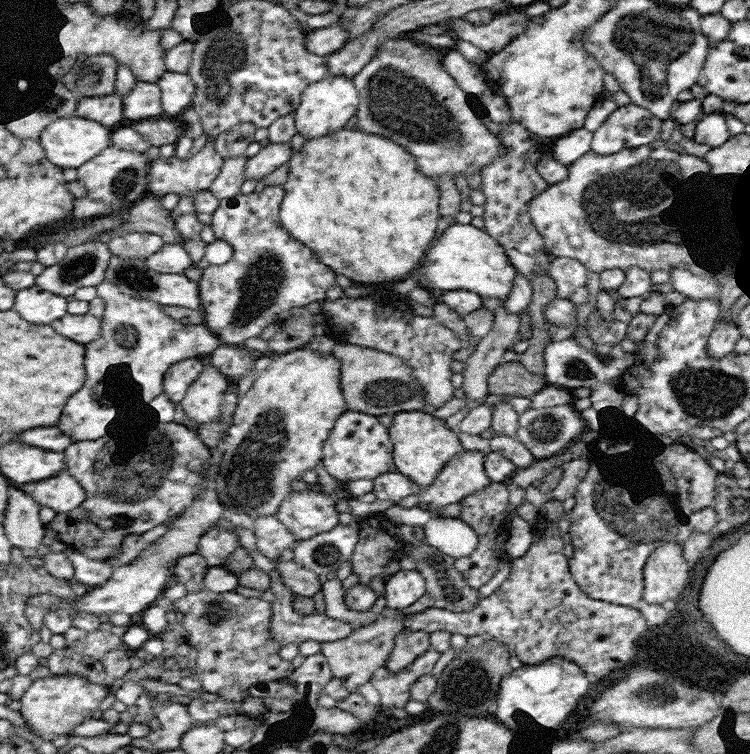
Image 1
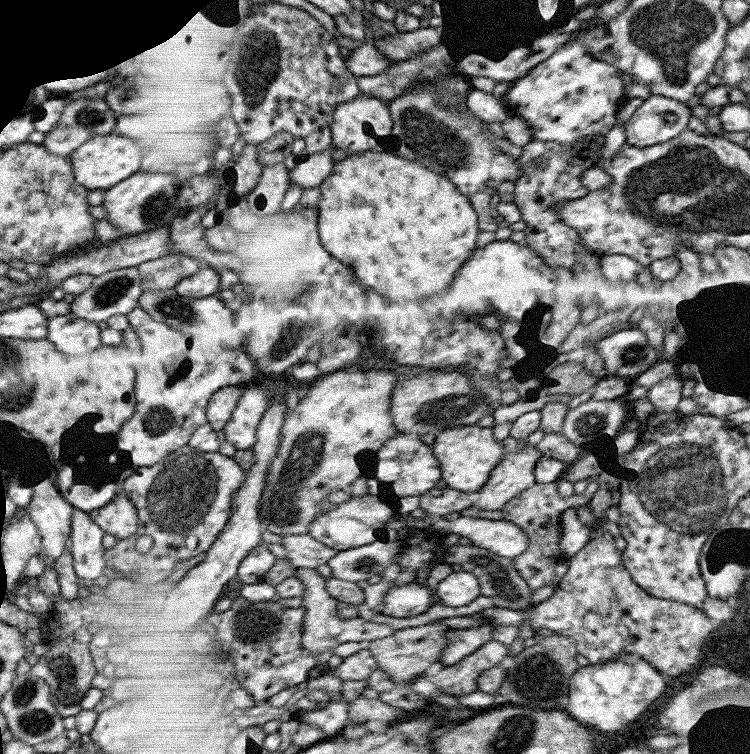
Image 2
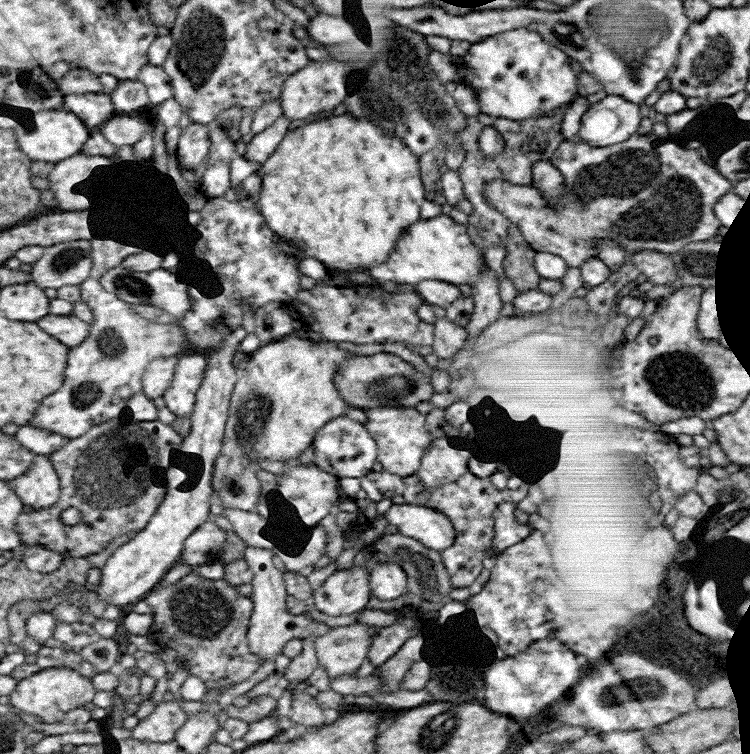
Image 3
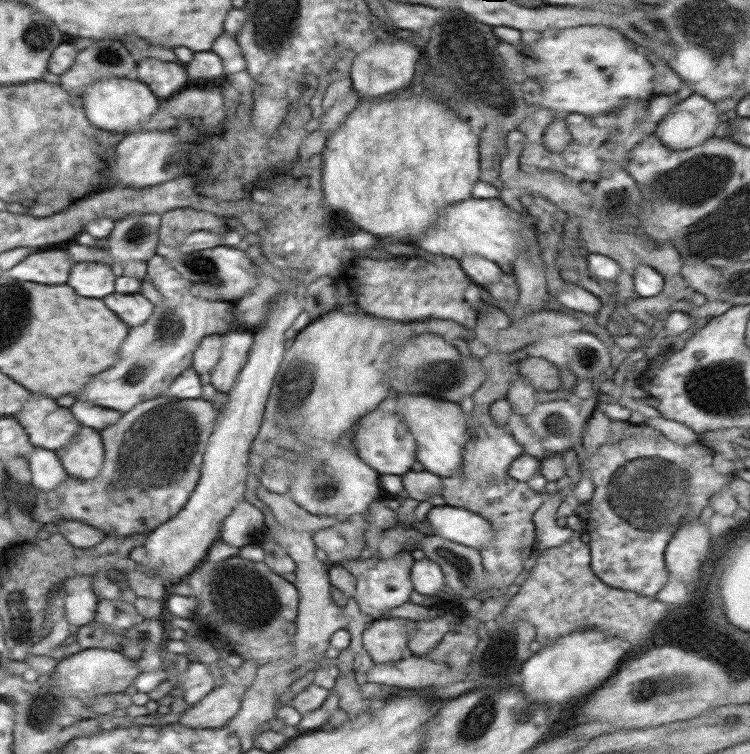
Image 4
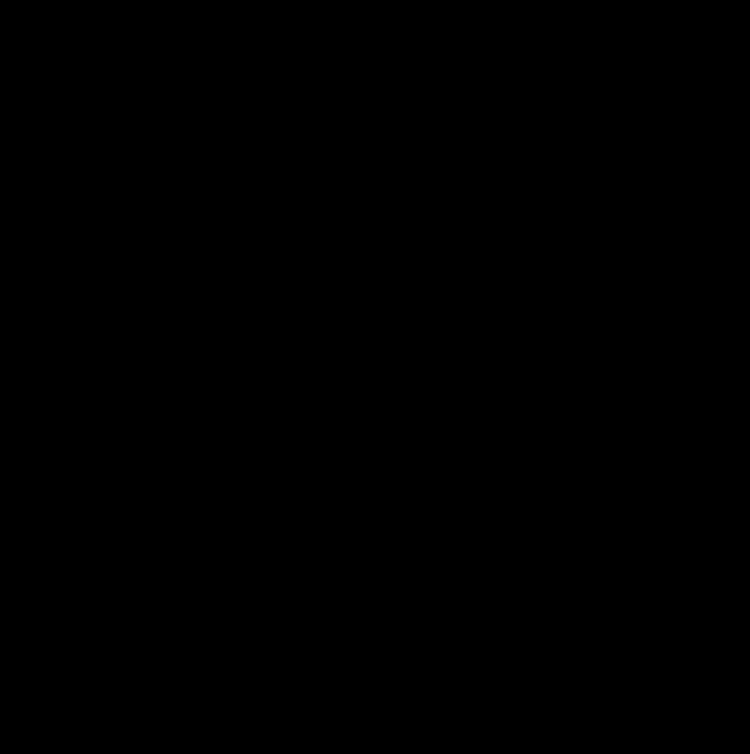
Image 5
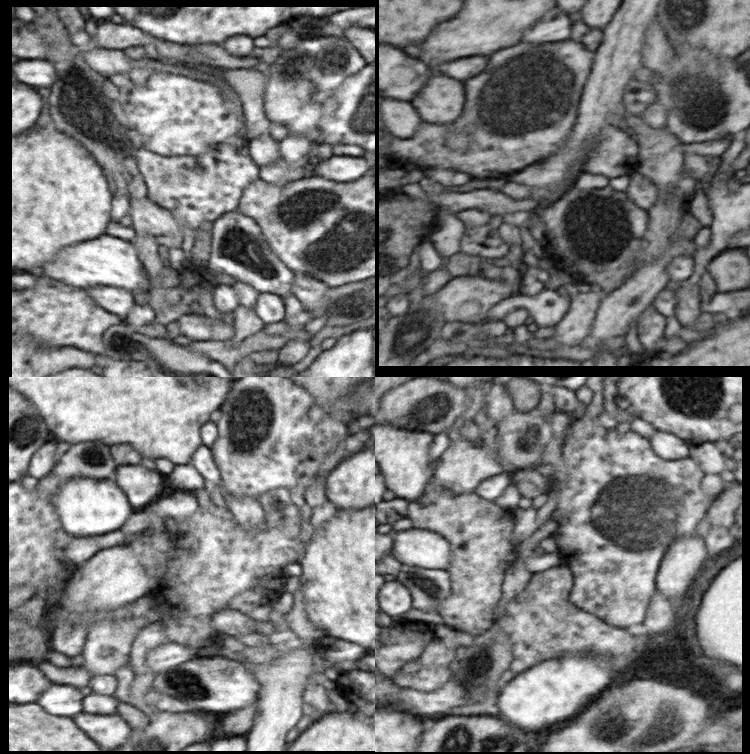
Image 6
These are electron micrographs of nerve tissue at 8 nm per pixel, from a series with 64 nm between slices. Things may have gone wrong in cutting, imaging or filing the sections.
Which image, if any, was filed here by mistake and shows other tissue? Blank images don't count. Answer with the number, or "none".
none

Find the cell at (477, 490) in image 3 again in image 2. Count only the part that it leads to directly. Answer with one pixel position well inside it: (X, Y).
(536, 511)

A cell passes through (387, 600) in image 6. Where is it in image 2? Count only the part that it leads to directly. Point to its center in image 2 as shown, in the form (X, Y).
(458, 589)

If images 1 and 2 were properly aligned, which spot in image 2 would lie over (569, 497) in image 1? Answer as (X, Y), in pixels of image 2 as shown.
(618, 491)

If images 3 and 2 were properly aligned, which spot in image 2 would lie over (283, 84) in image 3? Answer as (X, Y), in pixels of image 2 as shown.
(334, 106)

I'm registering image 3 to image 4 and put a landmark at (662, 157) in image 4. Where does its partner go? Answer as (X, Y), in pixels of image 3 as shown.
(589, 152)

